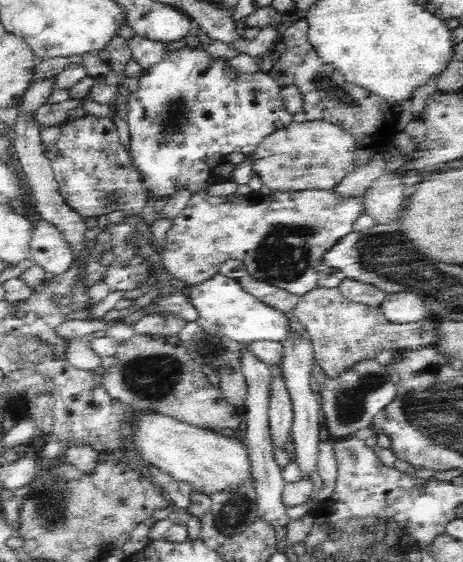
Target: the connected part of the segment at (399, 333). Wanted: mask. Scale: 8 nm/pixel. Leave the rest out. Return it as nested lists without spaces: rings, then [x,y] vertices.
[[[318,286],[299,298],[298,304],[289,312],[291,319],[295,319],[309,334],[315,350],[314,363],[320,365],[327,377],[340,375],[355,363],[366,359],[375,359],[382,350],[398,352],[394,349],[410,349],[410,351],[416,351],[428,347],[428,345],[433,346],[436,341],[436,329],[438,329],[439,321],[435,318],[422,319],[418,323],[394,323],[384,316],[380,306],[370,307],[362,303],[353,303],[342,294],[339,288],[328,289]]]

